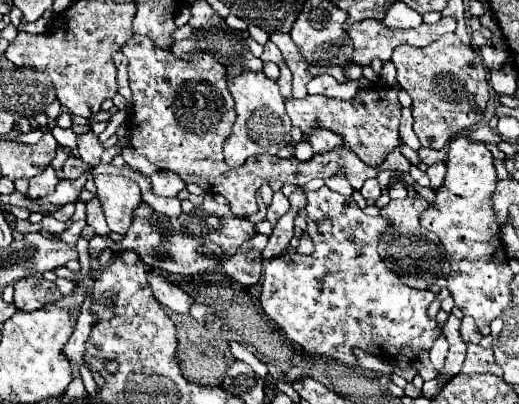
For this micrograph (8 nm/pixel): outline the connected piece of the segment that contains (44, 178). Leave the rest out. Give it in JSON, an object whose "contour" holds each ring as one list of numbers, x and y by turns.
{"contour":[[52,165,44,167,40,175,36,175,32,181,30,181,30,189,28,189,28,197,30,199,38,199,38,197,44,197,48,193,54,191,54,187,58,185,58,175,56,175,56,169]]}

